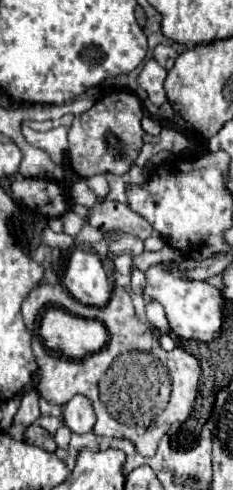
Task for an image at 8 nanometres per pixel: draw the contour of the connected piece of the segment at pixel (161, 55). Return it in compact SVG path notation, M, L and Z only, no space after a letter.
M157 46L153 50L153 58L159 62L159 66L163 66L165 70L171 70L173 62L177 58L177 52L171 46Z

